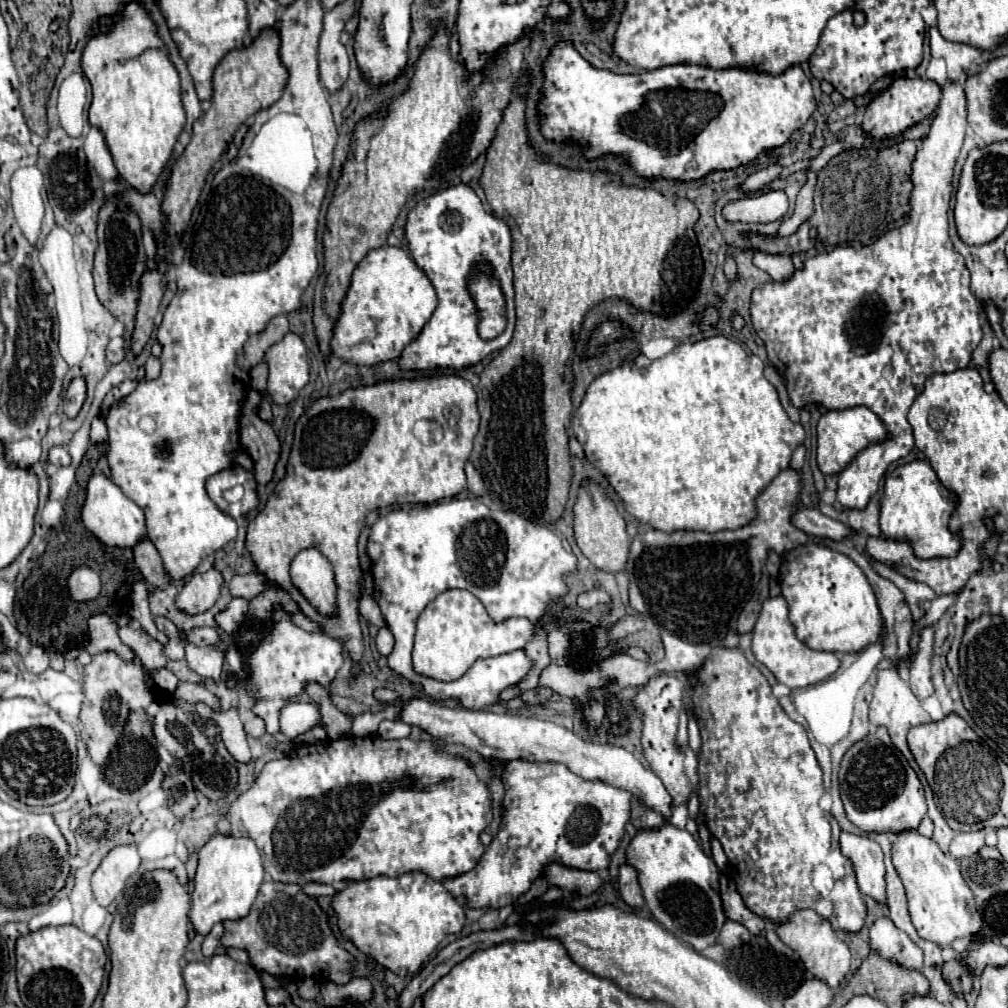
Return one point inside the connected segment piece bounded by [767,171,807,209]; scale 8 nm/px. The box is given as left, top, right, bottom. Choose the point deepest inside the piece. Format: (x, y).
(791, 185)

